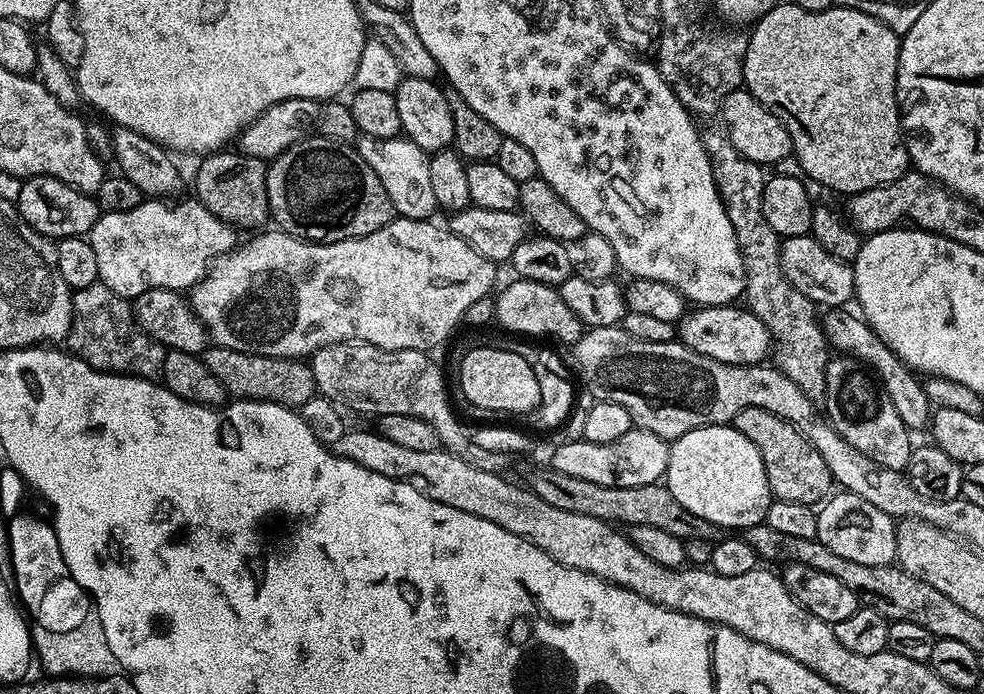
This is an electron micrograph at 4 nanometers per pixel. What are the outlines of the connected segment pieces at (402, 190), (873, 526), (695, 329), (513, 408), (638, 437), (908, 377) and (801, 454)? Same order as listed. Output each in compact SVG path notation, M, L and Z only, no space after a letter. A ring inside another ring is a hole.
M403 135L394 138L370 138L360 136L355 145L356 153L378 174L378 182L386 186L390 194L393 213L405 220L427 220L437 215L436 199L430 183L429 153L423 152L413 140Z
M843 490L837 491L819 505L816 517L816 539L841 558L862 562L862 566L886 566L895 561L897 521L890 514L882 514L882 510L866 502L866 498L858 498L858 494Z
M719 304L713 308L700 306L692 311L678 325L679 343L690 350L727 364L764 364L767 356L769 359L774 348L772 334L747 307Z
M472 348L460 360L460 392L484 412L513 412L523 417L540 401L533 361L508 348Z
M633 426L626 434L622 434L622 438L618 438L618 442L613 444L591 444L589 440L577 438L569 444L560 444L556 448L550 460L551 467L557 468L562 474L570 474L570 478L586 478L586 482L601 482L602 476L596 473L596 456L600 459L600 464L604 468L608 468L612 464L612 476L610 483L614 486L646 486L654 484L665 479L668 470L668 449L669 441L659 440L654 434L650 434L646 430Z
M832 310L827 313L828 317L823 317L822 327L824 334L828 338L829 345L837 353L852 356L861 364L867 366L874 373L880 385L890 394L890 402L898 410L898 418L908 428L909 433L917 434L929 427L932 413L934 411L930 398L926 394L921 377L913 372L911 368L902 363L896 354L884 342L874 334L874 330L855 311L852 310Z
M747 408L736 415L734 426L746 434L754 446L758 446L758 454L762 454L762 466L775 499L816 506L833 491L832 471L826 462L822 462L822 454L810 446L810 442L793 424L778 418L778 414L770 414L770 410L761 408Z

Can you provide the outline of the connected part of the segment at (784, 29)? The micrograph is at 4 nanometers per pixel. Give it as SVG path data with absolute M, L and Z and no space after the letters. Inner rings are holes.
M795 2L777 3L775 8L771 8L765 16L755 21L752 30L753 32L750 32L748 36L748 49L744 55L743 87L747 88L750 94L754 94L754 98L758 98L758 102L762 102L762 106L771 110L778 118L778 122L782 122L782 126L786 126L792 139L794 160L800 163L801 170L799 169L799 171L813 185L815 185L814 183L821 184L822 187L829 188L832 192L855 194L862 190L870 190L894 182L909 171L908 145L900 126L900 104L896 100L896 75L898 74L901 41L898 33L887 28L881 20L875 20L870 14L859 12L853 8L833 6L821 12L811 12L802 10Z

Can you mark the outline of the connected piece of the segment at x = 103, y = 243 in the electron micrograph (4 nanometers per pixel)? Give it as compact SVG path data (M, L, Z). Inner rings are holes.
M144 198L134 210L100 215L86 237L94 246L99 283L125 298L135 298L155 288L191 290L220 257L237 247L237 229L210 214L199 200L172 203L176 202Z

